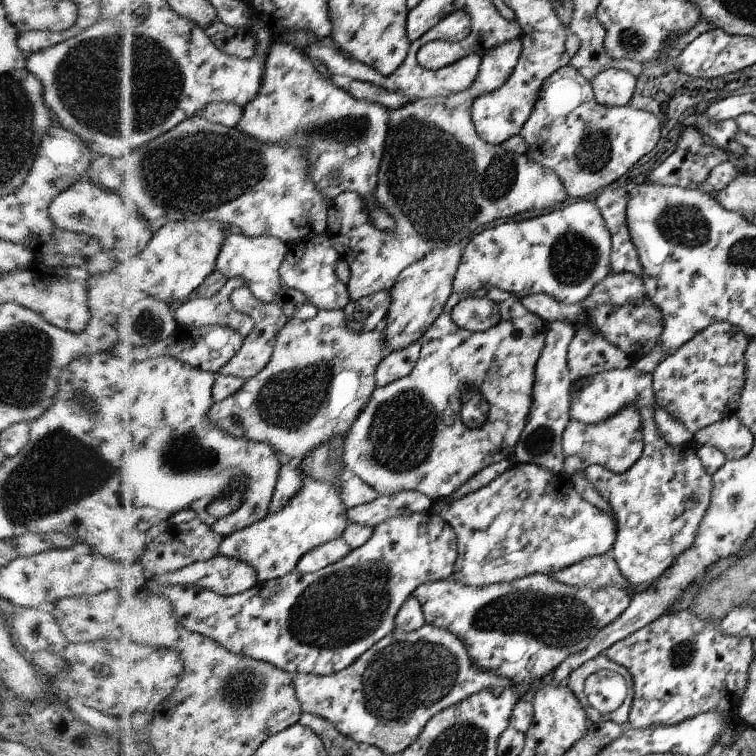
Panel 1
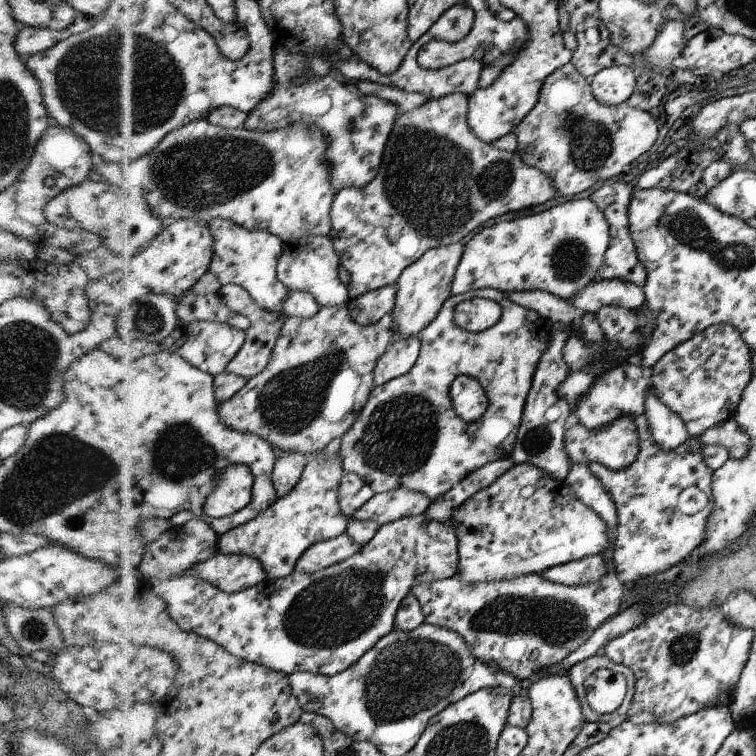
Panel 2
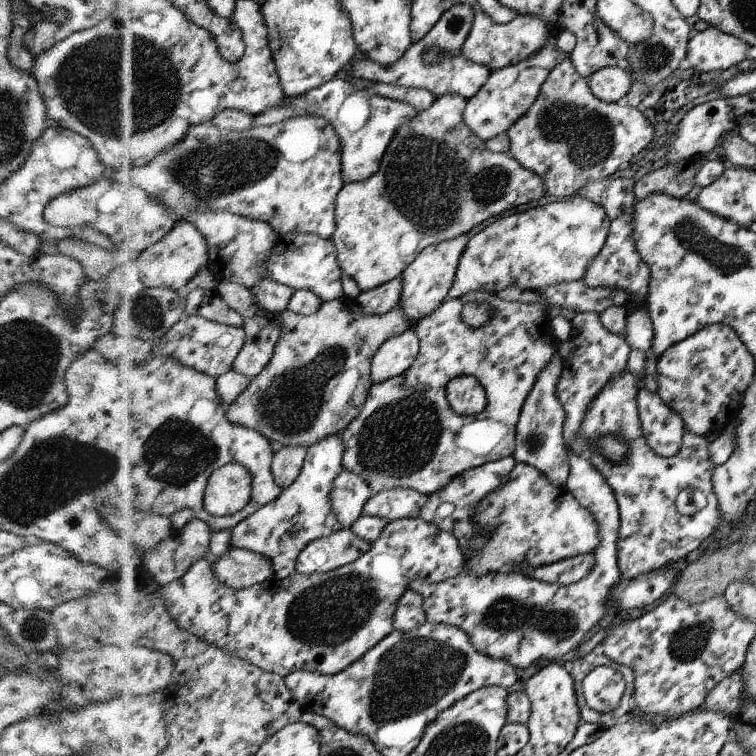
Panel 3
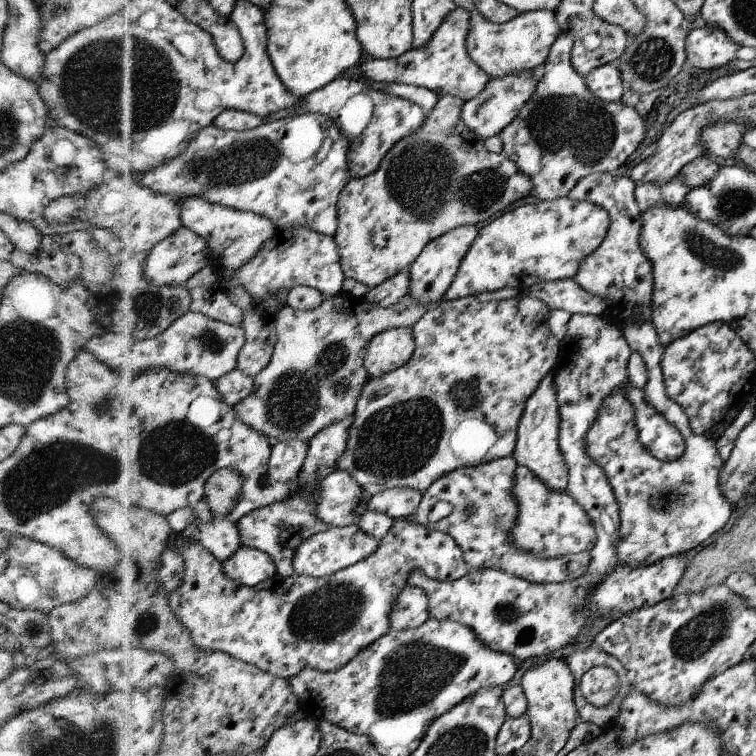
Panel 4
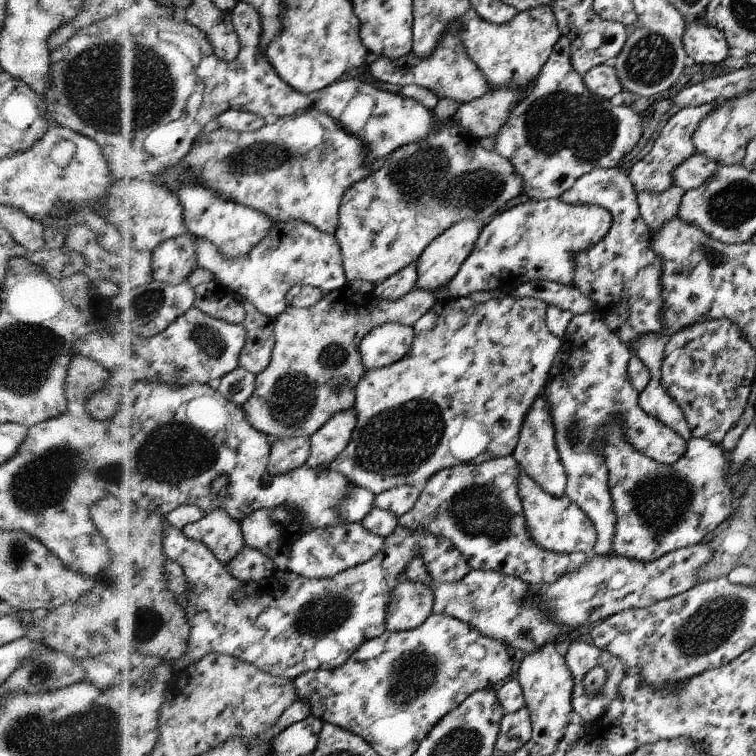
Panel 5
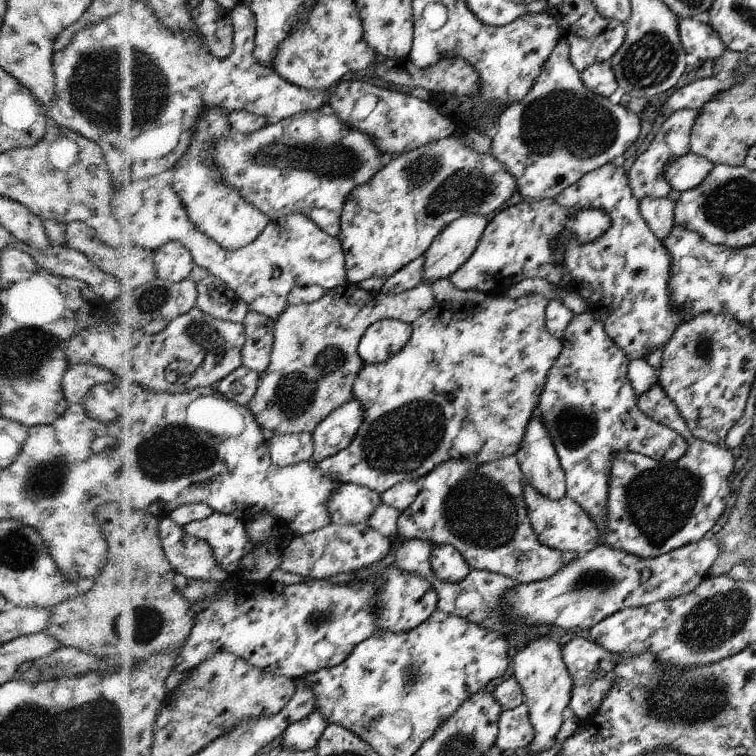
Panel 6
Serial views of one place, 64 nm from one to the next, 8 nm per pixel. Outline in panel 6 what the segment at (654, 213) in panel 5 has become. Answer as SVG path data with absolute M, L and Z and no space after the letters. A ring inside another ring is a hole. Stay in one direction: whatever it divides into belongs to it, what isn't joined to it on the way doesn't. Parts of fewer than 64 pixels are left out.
M670 190L665 197L645 197L639 202L641 218L651 228L651 231L661 241L674 225L674 206L680 192Z

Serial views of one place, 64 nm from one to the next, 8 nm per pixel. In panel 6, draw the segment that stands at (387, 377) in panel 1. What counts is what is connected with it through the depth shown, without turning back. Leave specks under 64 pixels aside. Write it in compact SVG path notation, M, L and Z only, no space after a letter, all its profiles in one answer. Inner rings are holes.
M383 319L369 325L358 346L359 354L367 364L385 362L397 354L409 340L411 327L397 319Z

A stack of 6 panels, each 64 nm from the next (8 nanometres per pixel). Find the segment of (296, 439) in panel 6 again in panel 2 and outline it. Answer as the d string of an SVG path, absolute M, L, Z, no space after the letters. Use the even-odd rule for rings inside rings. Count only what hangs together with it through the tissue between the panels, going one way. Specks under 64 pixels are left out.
M284 453L274 468L274 482L277 489L277 500L291 494L299 484L305 467L308 465L309 456L302 453Z

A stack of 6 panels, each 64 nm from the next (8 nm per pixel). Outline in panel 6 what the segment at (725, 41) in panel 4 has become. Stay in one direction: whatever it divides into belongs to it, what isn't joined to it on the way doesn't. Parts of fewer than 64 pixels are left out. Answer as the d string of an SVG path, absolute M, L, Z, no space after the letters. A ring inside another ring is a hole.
M689 17L679 19L680 43L691 55L692 60L715 60L727 49L717 31L708 24L704 25Z

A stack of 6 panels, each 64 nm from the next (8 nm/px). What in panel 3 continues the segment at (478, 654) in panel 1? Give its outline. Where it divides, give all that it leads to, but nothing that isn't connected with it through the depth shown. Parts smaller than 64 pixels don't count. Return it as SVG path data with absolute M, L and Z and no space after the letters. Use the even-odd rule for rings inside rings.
M577 313L572 318L569 341L574 344L577 352L569 359L563 359L563 370L556 384L556 394L563 404L566 416L563 437L570 464L564 487L599 524L600 544L592 552L592 569L580 581L567 586L538 581L519 572L489 573L474 577L464 571L451 577L443 585L429 585L415 579L408 586L409 590L423 599L425 622L459 627L467 634L477 652L493 659L503 659L517 667L517 670L525 670L537 660L549 660L551 663L564 654L573 652L583 642L583 636L613 606L610 604L610 595L621 579L616 563L619 519L615 497L610 486L588 458L578 457L570 450L570 446L581 430L588 406L595 400L596 394L609 381L623 376L631 348L621 335L609 332L595 313Z

